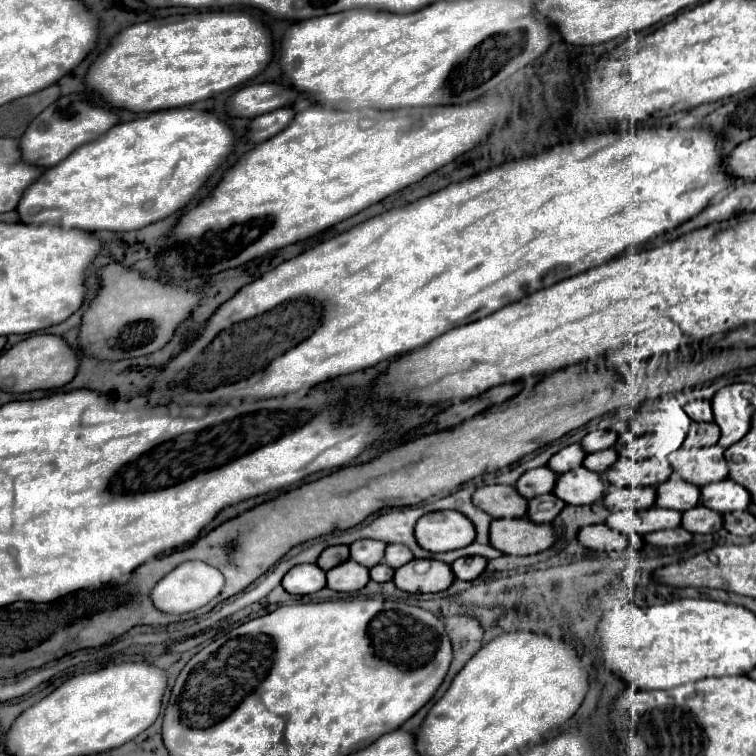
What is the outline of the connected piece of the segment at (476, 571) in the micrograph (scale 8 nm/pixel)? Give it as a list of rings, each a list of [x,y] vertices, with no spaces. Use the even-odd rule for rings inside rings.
[[[462,557],[458,561],[454,561],[450,567],[454,571],[454,577],[456,579],[462,579],[462,581],[474,581],[486,567],[486,559],[484,557]]]

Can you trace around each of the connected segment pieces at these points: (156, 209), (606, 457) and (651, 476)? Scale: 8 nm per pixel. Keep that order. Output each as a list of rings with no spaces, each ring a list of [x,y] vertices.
[[[168,109],[142,115],[128,123],[108,129],[98,141],[90,141],[74,149],[66,161],[46,169],[18,201],[20,223],[26,225],[58,225],[82,231],[134,231],[184,209],[210,179],[210,175],[234,151],[236,135],[216,115],[196,109]]]
[[[604,449],[604,451],[598,451],[598,453],[590,453],[584,457],[582,465],[590,471],[596,471],[596,473],[602,473],[610,467],[610,463],[616,461],[616,451],[614,449]]]
[[[656,457],[646,459],[646,461],[638,461],[638,467],[634,471],[630,471],[630,475],[626,475],[626,485],[658,485],[664,483],[668,477],[672,475],[672,467],[668,463],[658,461]]]

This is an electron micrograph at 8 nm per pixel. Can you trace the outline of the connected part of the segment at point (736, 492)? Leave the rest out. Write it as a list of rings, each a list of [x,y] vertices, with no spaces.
[[[726,479],[726,481],[704,485],[700,505],[708,507],[712,511],[718,511],[718,513],[738,511],[738,509],[746,509],[750,505],[750,493],[742,485]]]

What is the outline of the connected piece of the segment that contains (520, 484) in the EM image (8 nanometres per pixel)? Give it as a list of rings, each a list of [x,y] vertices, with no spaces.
[[[536,467],[526,471],[518,481],[516,481],[516,491],[524,497],[524,499],[532,499],[544,493],[552,493],[556,485],[556,473],[550,471],[548,467]]]

